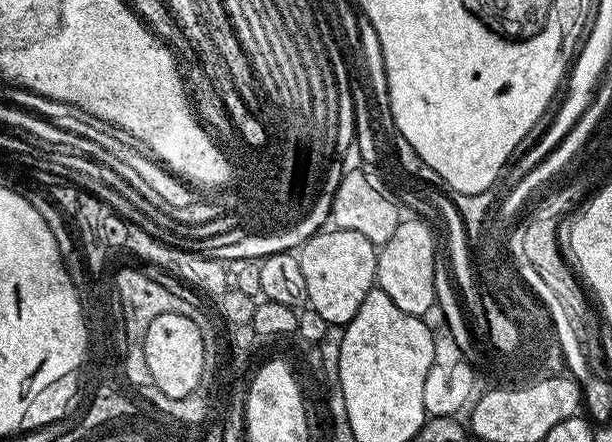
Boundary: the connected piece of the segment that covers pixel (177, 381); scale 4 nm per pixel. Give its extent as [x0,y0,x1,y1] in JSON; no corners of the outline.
[143,313,207,397]

